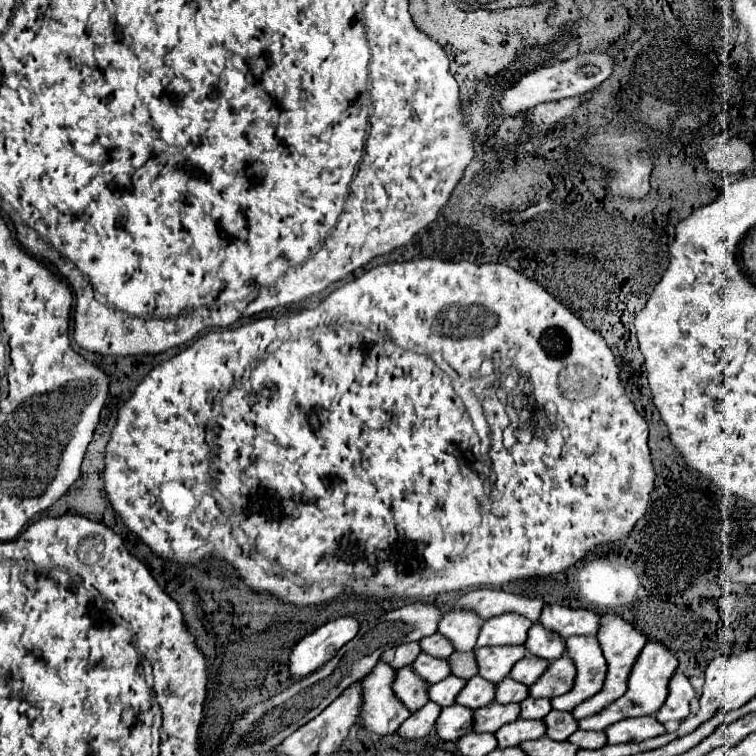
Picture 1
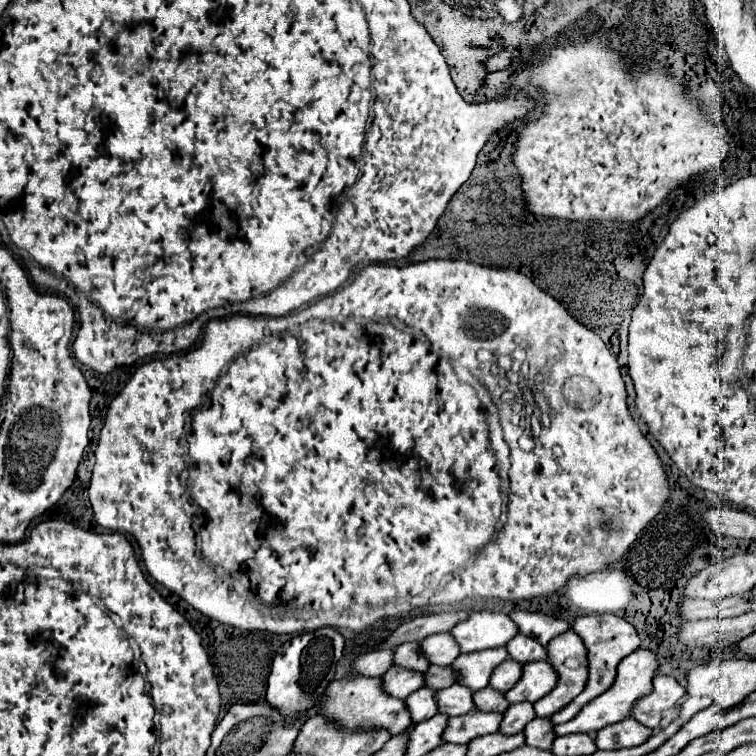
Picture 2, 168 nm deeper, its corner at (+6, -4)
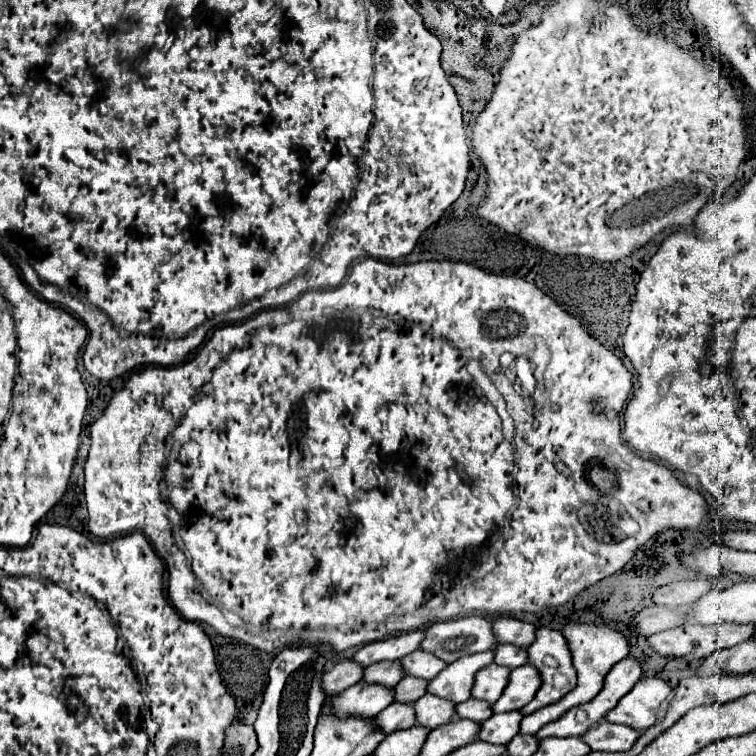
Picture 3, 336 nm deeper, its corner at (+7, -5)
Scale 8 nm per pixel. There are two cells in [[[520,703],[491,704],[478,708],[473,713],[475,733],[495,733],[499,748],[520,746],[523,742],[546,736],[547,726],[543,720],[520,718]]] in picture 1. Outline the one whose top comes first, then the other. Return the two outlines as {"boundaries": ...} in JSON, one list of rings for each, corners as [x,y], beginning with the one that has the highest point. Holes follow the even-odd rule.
{"boundaries":[[[[493,701],[491,704],[478,708],[473,713],[473,730],[475,733],[494,733],[515,722],[521,715],[520,703],[501,704]]],[[[519,717],[515,722],[510,722],[494,733],[499,748],[510,748],[546,736],[547,726],[543,720],[529,720]]]]}

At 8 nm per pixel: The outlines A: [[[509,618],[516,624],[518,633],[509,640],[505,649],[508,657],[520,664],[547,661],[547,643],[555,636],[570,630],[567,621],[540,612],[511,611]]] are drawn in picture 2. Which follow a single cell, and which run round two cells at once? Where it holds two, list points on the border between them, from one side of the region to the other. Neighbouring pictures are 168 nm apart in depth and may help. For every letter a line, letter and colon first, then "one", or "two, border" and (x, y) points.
A: two, border (518, 633), (528, 635), (545, 646)

